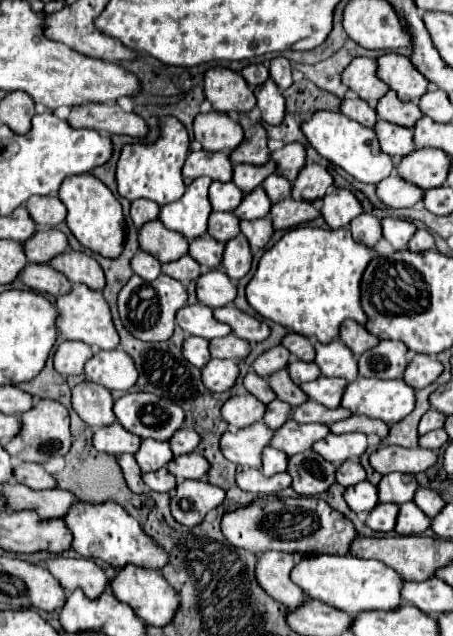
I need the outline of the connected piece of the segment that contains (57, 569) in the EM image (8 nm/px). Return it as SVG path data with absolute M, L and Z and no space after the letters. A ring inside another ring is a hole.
M59 555L47 561L47 569L59 583L63 583L63 587L69 593L75 589L81 589L87 599L101 597L111 583L103 567L99 567L91 559L69 559Z

